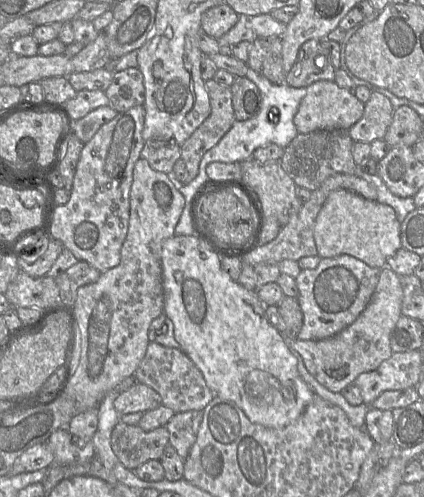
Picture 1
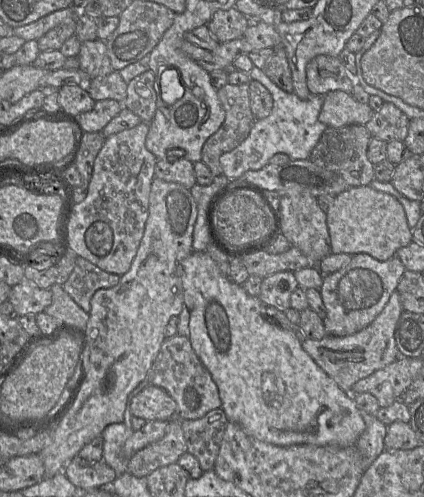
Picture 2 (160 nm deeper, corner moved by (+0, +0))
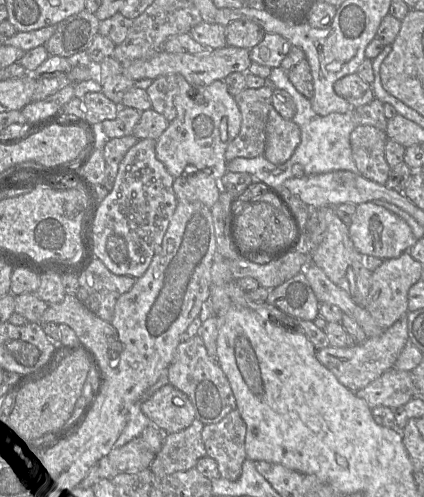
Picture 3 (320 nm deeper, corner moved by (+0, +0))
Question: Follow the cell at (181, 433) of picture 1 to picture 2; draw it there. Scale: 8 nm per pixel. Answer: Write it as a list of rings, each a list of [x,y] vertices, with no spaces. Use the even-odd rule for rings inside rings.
[[[221,409],[209,411],[196,420],[181,420],[187,452],[195,456],[203,471],[212,471],[228,423]]]

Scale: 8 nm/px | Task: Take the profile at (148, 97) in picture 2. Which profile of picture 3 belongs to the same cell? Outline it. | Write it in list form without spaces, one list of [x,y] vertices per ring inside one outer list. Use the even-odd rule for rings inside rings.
[[[170,74],[152,80],[146,92],[151,101],[151,109],[162,114],[167,120],[172,121],[176,116],[174,96],[178,89],[178,78],[180,74]]]

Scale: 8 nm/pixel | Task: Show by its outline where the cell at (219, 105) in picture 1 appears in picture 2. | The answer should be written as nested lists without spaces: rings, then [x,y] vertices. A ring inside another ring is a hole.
[[[227,83],[221,88],[217,89],[217,96],[225,110],[225,119],[219,129],[214,132],[204,143],[202,148],[201,162],[213,169],[214,176],[225,176],[219,162],[222,154],[234,150],[241,144],[249,135],[250,130],[255,122],[255,119],[249,100],[249,85],[233,85]]]

